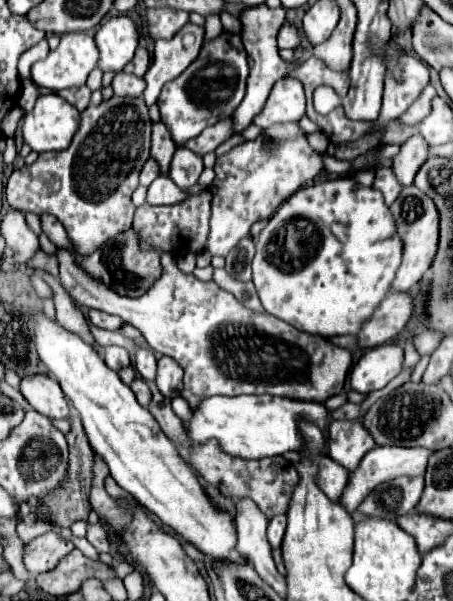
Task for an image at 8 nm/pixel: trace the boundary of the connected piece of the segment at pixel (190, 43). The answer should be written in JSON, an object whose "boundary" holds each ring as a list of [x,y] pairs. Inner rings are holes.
{"boundary":[[[186,24],[172,40],[158,40],[154,46],[154,56],[148,72],[144,74],[146,90],[144,102],[152,106],[158,102],[162,86],[176,80],[200,54],[204,42],[204,28],[196,24]]]}

